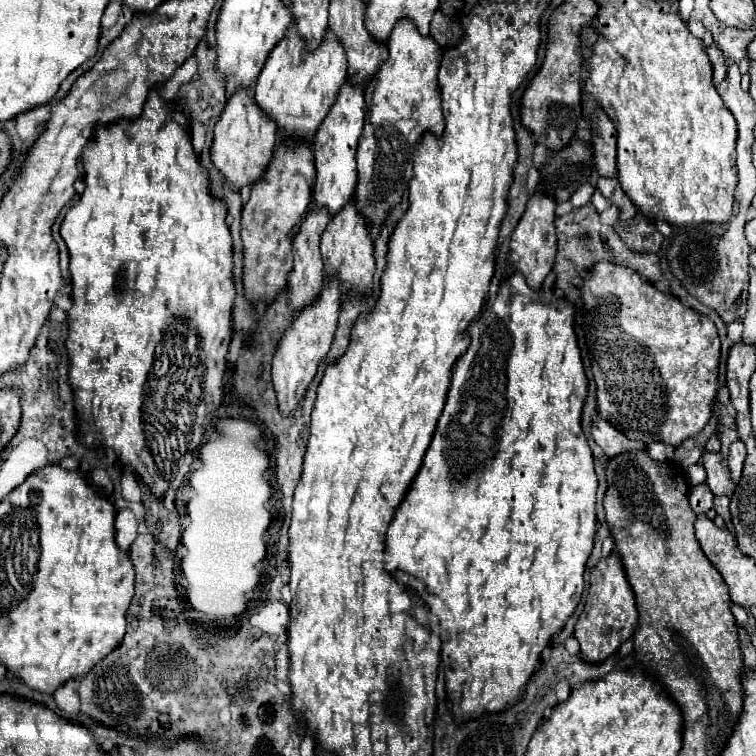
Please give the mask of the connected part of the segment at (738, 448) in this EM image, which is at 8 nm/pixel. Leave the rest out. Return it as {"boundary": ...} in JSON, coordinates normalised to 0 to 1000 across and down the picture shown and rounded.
{"boundary":[[[975,582],[975,585],[967,587],[967,593],[964,593],[964,606],[962,606],[964,630],[967,630],[967,638],[970,638],[970,640],[975,640],[978,632],[980,632],[983,608],[985,608],[985,590],[980,587],[980,582]]]}

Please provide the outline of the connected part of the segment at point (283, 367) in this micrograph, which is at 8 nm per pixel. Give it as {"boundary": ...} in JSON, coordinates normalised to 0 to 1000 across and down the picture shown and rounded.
{"boundary":[[[438,365],[430,368],[430,378],[427,386],[422,389],[422,397],[414,405],[406,405],[406,410],[396,413],[393,421],[388,421],[385,431],[380,434],[377,444],[372,447],[372,455],[361,471],[361,513],[366,521],[369,545],[374,550],[382,550],[396,537],[409,508],[419,495],[425,476],[433,471],[440,455],[448,421],[448,394],[451,386],[446,381],[446,370]]]}

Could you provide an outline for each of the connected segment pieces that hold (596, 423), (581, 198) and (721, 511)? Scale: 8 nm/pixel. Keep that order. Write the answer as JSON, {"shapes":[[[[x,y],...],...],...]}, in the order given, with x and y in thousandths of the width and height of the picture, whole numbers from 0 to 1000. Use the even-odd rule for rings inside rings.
{"shapes":[[[[784,553],[782,558],[782,577],[784,582],[798,593],[803,603],[816,603],[819,598],[829,595],[853,595],[856,590],[845,582],[832,582],[824,571],[819,571],[806,556],[798,553]]],[[[776,241],[770,243],[754,262],[759,275],[766,275],[776,270],[780,266],[786,253],[787,250],[780,242]]],[[[943,656],[943,667],[946,667],[946,677],[964,690],[964,656]]]]}

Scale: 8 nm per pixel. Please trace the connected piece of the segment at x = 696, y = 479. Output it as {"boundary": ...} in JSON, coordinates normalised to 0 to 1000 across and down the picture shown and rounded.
{"boundary":[[[927,614],[911,616],[911,619],[909,619],[909,635],[911,635],[911,643],[925,643],[925,640],[930,640],[930,638],[935,635],[930,616],[927,616]]]}

